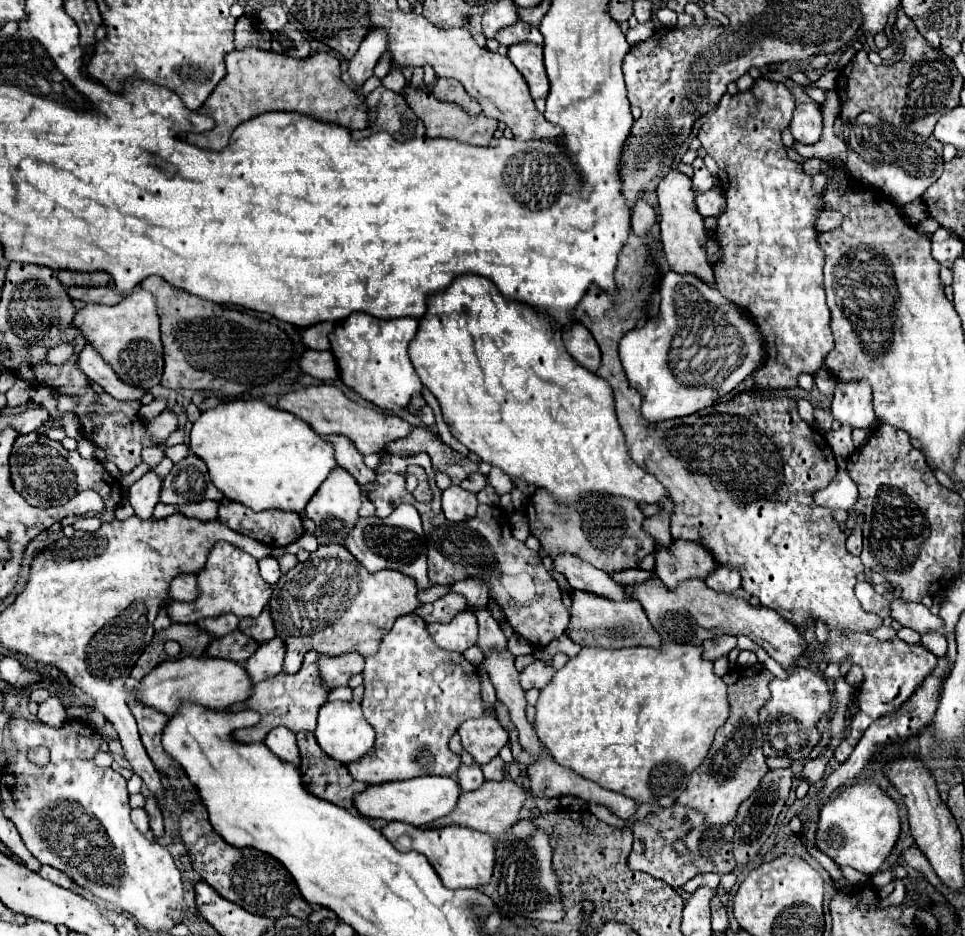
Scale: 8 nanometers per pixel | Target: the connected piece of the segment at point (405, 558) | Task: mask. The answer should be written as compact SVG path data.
M411 504L397 506L387 518L359 518L355 528L347 534L343 540L343 546L369 570L379 572L383 568L399 570L411 578L415 578L417 586L421 590L429 588L429 576L427 576L427 550L425 550L425 536L421 528L421 516Z

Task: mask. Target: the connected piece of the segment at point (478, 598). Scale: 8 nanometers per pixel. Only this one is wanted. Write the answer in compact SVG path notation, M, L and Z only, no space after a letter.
M465 578L453 584L453 592L459 592L467 598L469 610L473 608L485 608L489 602L489 588L479 578Z

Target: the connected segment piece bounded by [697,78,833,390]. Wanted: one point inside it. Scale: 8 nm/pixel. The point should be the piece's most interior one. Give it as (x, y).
(772, 265)

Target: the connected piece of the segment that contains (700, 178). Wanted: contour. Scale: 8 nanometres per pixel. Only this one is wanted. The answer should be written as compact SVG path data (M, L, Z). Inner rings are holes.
M697 158L697 160L693 162L693 168L695 168L695 176L693 176L693 190L695 190L697 194L703 194L703 192L711 190L715 180L713 180L711 172L707 170L707 166L703 164L703 160L701 160L701 158Z

